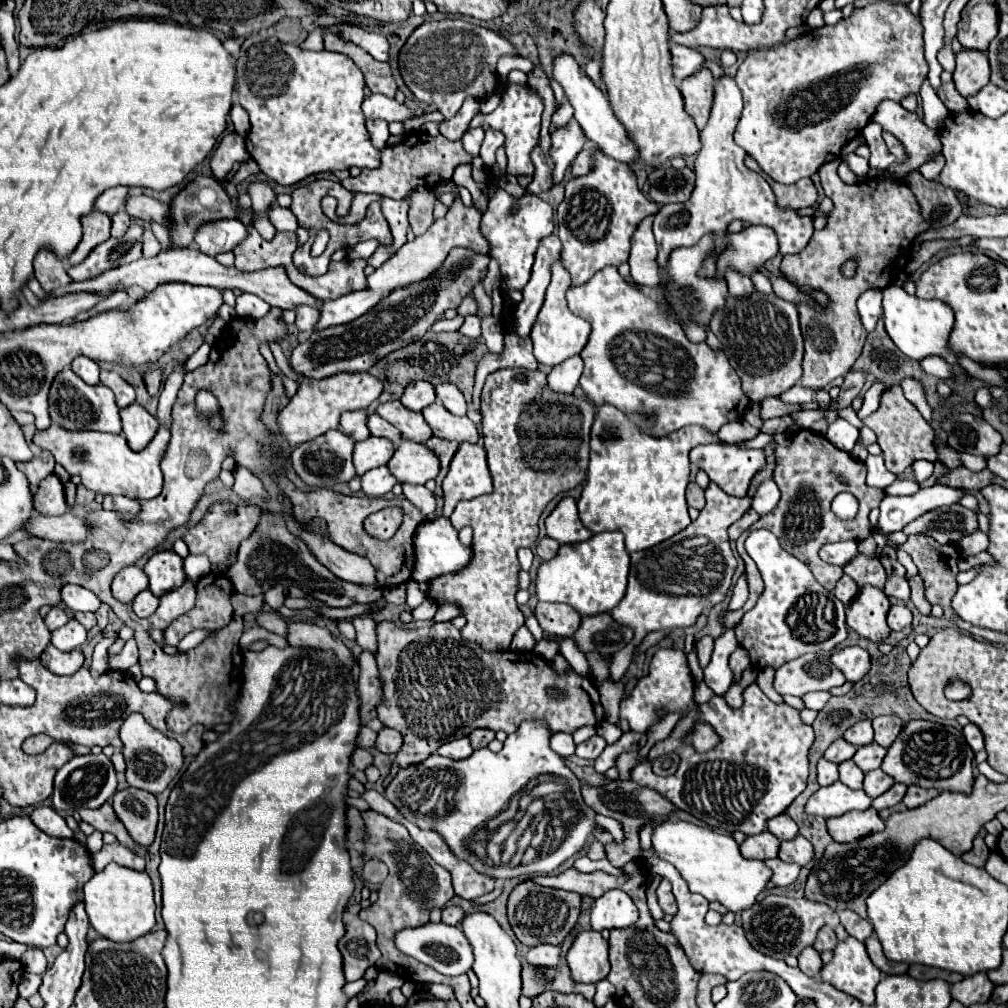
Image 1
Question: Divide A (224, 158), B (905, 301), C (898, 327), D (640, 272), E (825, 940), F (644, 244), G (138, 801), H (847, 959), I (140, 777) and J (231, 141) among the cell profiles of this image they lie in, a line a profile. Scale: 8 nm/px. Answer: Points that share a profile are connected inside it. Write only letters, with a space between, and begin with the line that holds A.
A J
B C
D F
E
G
H
I

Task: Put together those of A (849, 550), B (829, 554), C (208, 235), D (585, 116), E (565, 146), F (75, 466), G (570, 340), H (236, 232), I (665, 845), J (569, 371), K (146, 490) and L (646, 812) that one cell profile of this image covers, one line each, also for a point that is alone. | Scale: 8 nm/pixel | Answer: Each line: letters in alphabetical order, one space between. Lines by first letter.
A B
C H
D
E
F K
G
I
J
L

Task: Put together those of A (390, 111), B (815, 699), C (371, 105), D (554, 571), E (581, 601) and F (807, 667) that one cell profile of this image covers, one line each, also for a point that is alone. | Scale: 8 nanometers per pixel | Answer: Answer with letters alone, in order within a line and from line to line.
A C
B
D E
F

